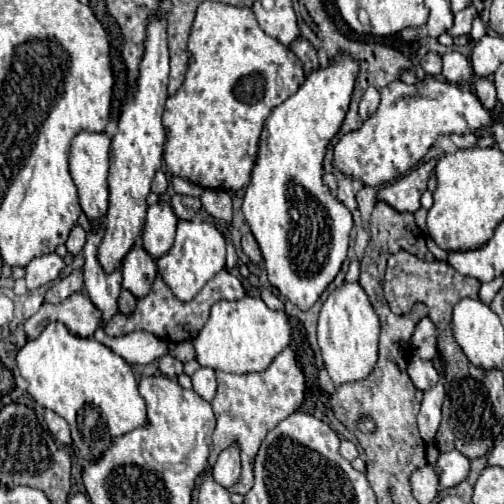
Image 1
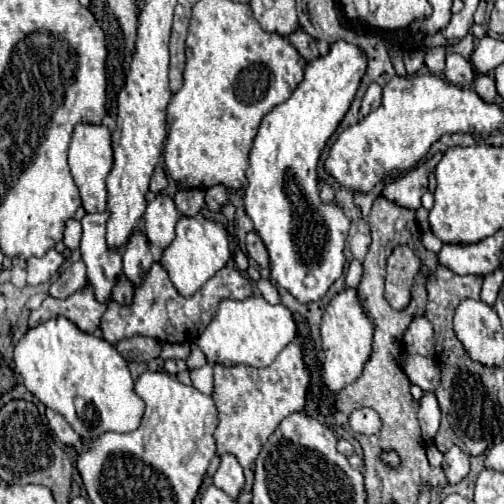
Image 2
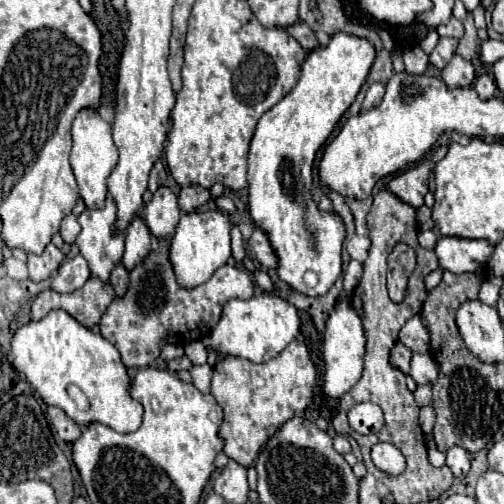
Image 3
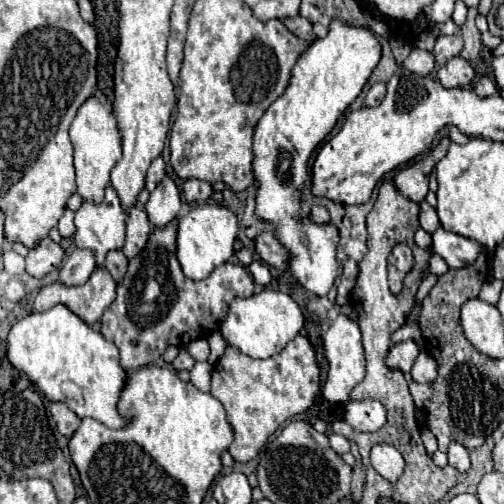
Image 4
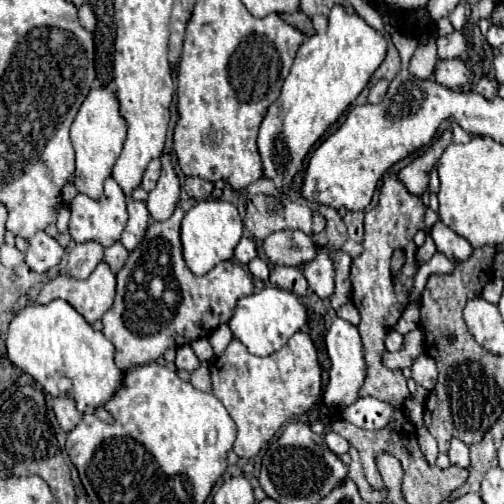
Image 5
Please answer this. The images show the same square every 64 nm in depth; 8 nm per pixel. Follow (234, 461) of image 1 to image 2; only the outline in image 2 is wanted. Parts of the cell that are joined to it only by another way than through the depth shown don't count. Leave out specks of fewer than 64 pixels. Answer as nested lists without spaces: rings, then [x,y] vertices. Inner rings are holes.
[[[234,454],[220,456],[220,466],[212,480],[218,488],[224,488],[224,492],[228,492],[228,496],[232,496],[232,498],[236,498],[242,492],[244,474],[242,474],[242,466],[238,464]]]

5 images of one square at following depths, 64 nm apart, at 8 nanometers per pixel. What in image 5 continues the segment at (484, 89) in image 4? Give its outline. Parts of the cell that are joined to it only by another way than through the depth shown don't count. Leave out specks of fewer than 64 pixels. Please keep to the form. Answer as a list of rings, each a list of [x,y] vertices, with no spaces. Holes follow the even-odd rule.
[[[484,76],[484,78],[480,78],[480,82],[476,84],[474,90],[476,90],[478,94],[482,94],[484,98],[494,98],[496,92],[498,92],[498,84],[492,82],[492,80],[488,80],[488,78]]]

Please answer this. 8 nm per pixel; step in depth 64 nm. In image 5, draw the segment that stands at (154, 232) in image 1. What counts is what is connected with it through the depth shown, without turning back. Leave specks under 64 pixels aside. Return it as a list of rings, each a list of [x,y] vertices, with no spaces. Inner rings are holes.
[[[162,154],[162,176],[156,188],[150,192],[146,200],[146,208],[152,220],[164,222],[172,216],[178,202],[180,202],[180,182],[174,172],[172,158],[168,154]]]

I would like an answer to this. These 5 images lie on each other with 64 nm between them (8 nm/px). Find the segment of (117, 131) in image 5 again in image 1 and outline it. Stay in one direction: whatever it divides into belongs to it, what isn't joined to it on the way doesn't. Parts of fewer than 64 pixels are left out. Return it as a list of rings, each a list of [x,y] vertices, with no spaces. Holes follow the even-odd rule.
[[[80,132],[72,142],[70,174],[78,188],[82,212],[90,220],[102,220],[108,212],[108,154],[110,154],[110,138],[106,134]]]

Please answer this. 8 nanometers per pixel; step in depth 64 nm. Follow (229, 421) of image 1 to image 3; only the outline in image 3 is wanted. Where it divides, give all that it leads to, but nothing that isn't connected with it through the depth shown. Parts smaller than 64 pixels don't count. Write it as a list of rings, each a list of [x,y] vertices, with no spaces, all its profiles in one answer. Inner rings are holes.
[[[302,340],[290,342],[268,364],[252,364],[234,356],[220,358],[214,366],[212,396],[224,410],[224,420],[218,436],[224,440],[224,454],[248,468],[258,458],[262,444],[292,416],[304,412],[312,400],[316,386],[316,368],[308,356],[308,348]]]

